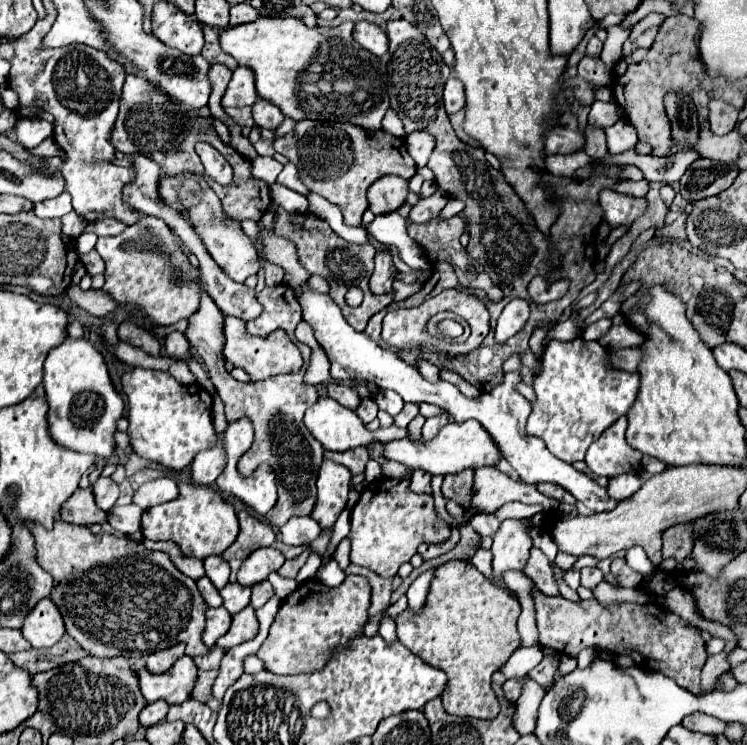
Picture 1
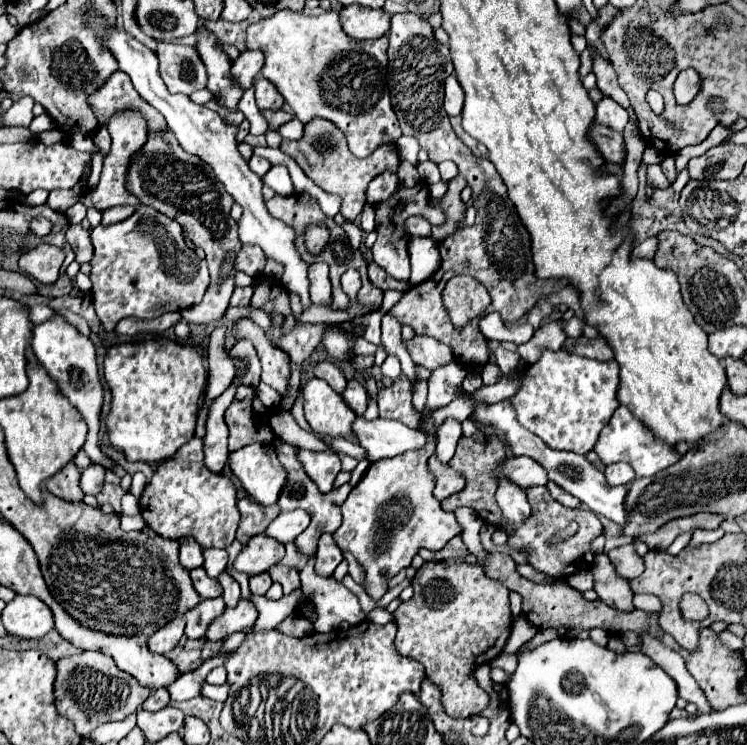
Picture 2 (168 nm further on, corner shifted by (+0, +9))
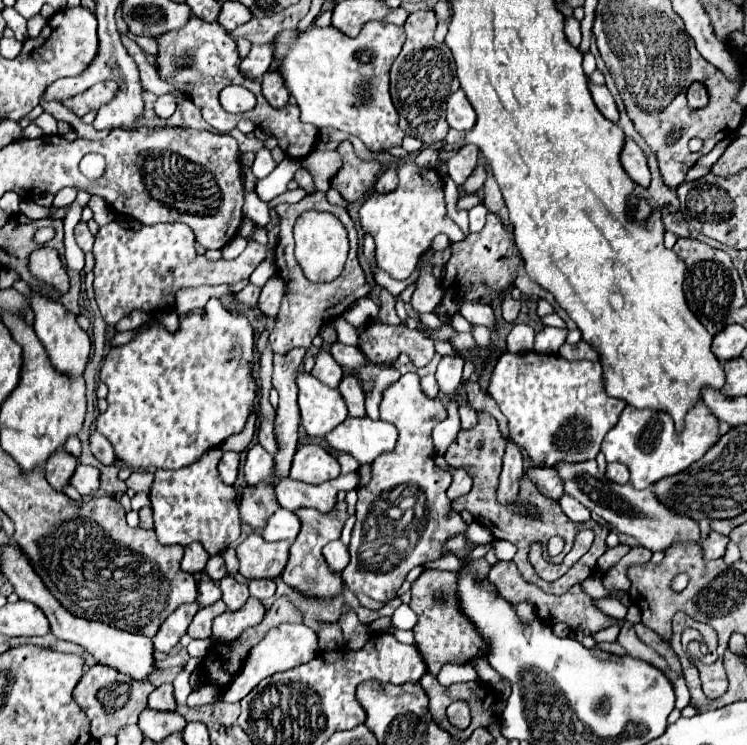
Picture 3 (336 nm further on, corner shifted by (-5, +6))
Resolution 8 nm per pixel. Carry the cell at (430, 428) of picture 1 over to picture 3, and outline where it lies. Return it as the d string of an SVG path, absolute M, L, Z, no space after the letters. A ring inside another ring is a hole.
M443 356L435 372L439 390L445 396L455 396L463 384L463 358L461 356Z

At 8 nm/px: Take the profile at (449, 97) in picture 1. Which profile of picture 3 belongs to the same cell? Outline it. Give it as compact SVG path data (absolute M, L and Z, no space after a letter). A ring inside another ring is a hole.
M461 88L447 100L447 122L451 128L465 132L471 130L475 124L475 110Z

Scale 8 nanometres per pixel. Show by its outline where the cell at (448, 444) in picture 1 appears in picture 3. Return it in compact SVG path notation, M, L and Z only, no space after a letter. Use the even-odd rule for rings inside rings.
M347 418L341 426L329 432L327 442L339 452L349 452L359 464L373 464L379 454L395 450L397 430L395 426L379 420Z

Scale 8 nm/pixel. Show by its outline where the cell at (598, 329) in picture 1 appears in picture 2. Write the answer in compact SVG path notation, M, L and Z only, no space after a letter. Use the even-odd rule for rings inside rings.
M572 317L568 321L562 323L562 329L568 337L580 337L582 335L582 327L584 327L584 321L578 319L578 317Z

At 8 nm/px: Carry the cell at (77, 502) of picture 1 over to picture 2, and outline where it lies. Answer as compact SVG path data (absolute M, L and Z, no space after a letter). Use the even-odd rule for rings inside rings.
M70 461L62 471L48 477L44 485L56 497L62 497L68 501L82 501L84 493L78 487L78 475L80 475L80 469Z

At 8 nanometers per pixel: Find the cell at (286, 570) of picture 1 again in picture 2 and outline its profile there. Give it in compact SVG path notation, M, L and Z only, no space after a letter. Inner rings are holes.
M274 565L270 569L270 577L272 577L274 583L280 583L282 585L284 595L290 595L292 591L296 591L300 587L300 577L298 577L298 571L296 569Z

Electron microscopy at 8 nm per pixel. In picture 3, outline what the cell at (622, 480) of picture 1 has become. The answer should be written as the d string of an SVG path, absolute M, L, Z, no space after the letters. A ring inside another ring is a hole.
M607 464L607 478L617 482L617 484L627 484L629 482L629 470L623 464Z

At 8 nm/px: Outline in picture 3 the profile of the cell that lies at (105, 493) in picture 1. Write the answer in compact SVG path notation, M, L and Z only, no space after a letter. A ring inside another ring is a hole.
M79 464L73 478L71 478L71 484L79 490L79 494L83 498L91 498L99 492L101 488L101 482L99 482L99 470L93 468L93 466L83 466Z

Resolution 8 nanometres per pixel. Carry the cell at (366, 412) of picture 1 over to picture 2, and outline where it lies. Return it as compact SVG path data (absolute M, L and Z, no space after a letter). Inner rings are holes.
M350 379L344 393L342 393L346 405L356 413L356 415L362 415L366 411L366 405L368 405L368 393L364 389L364 385L356 379Z

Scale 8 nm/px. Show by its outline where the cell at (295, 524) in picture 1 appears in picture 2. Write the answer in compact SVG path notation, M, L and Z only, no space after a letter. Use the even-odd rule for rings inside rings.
M282 511L266 529L266 535L278 539L280 543L290 543L294 541L306 527L308 527L310 515L306 511Z

